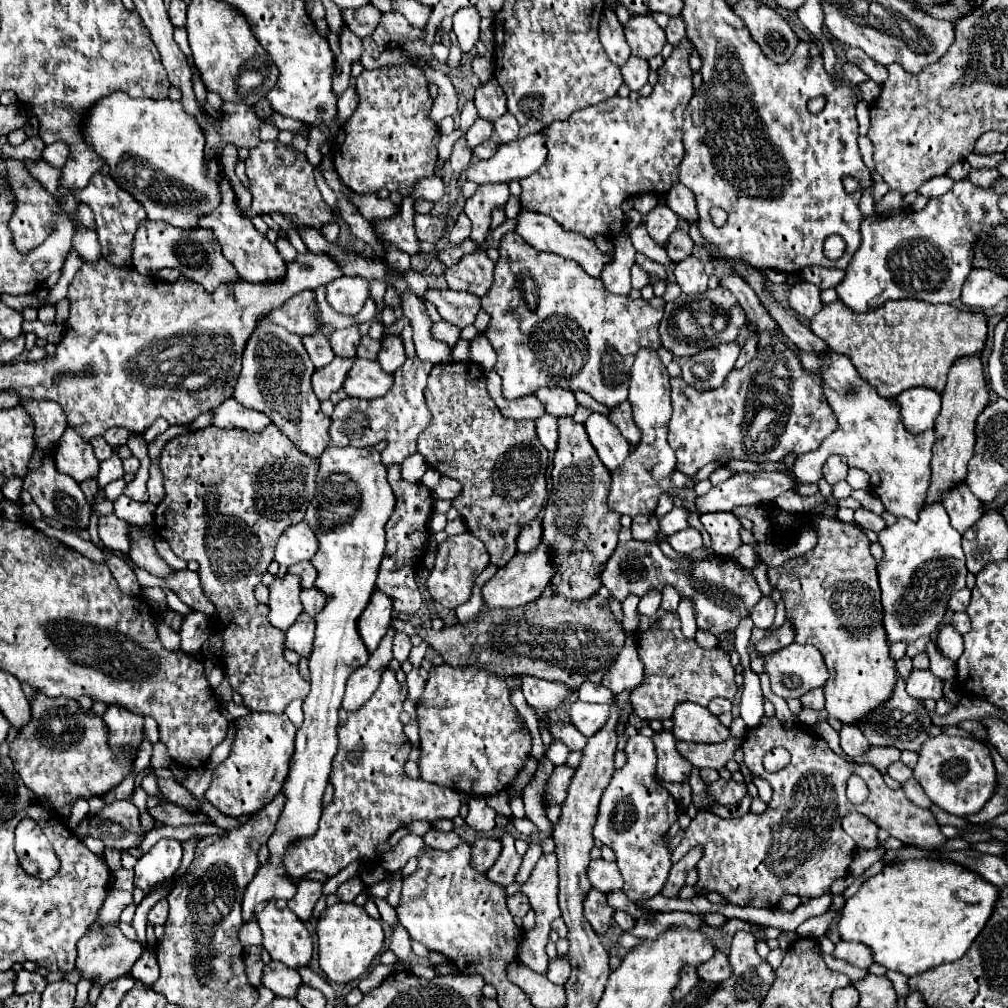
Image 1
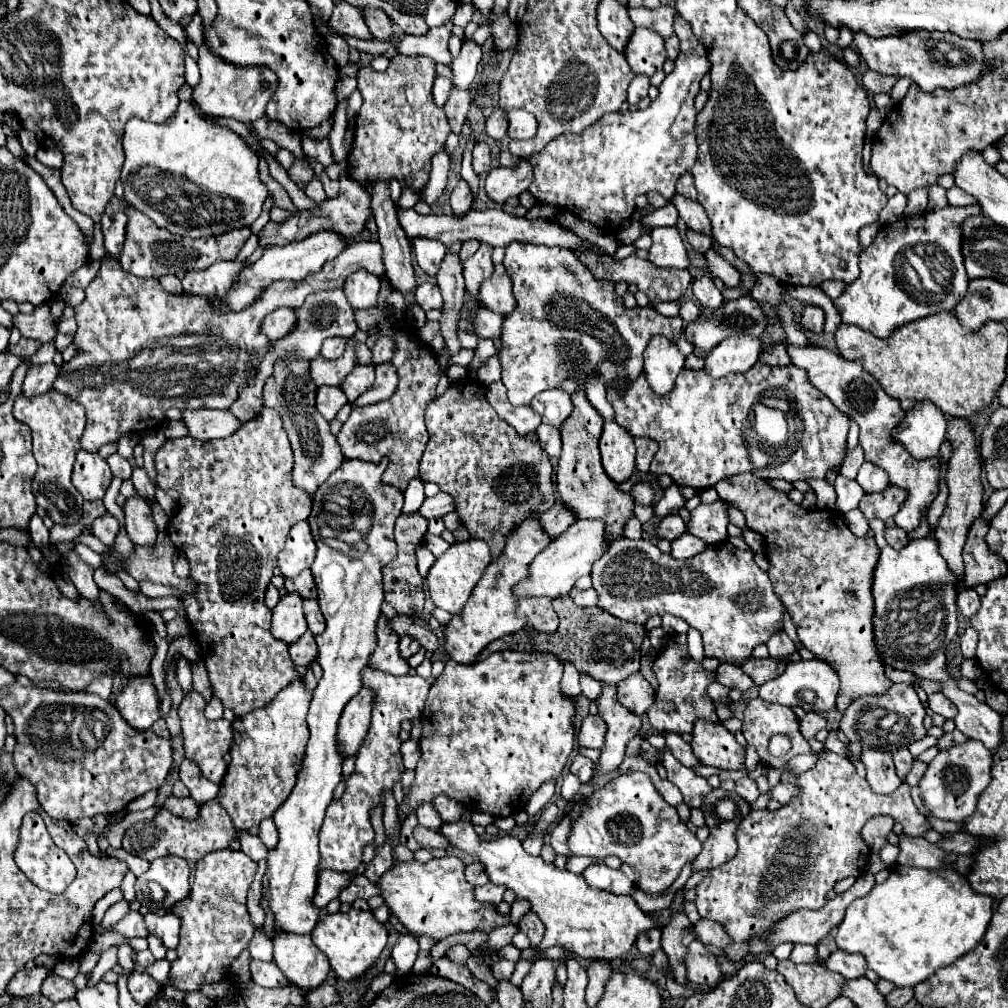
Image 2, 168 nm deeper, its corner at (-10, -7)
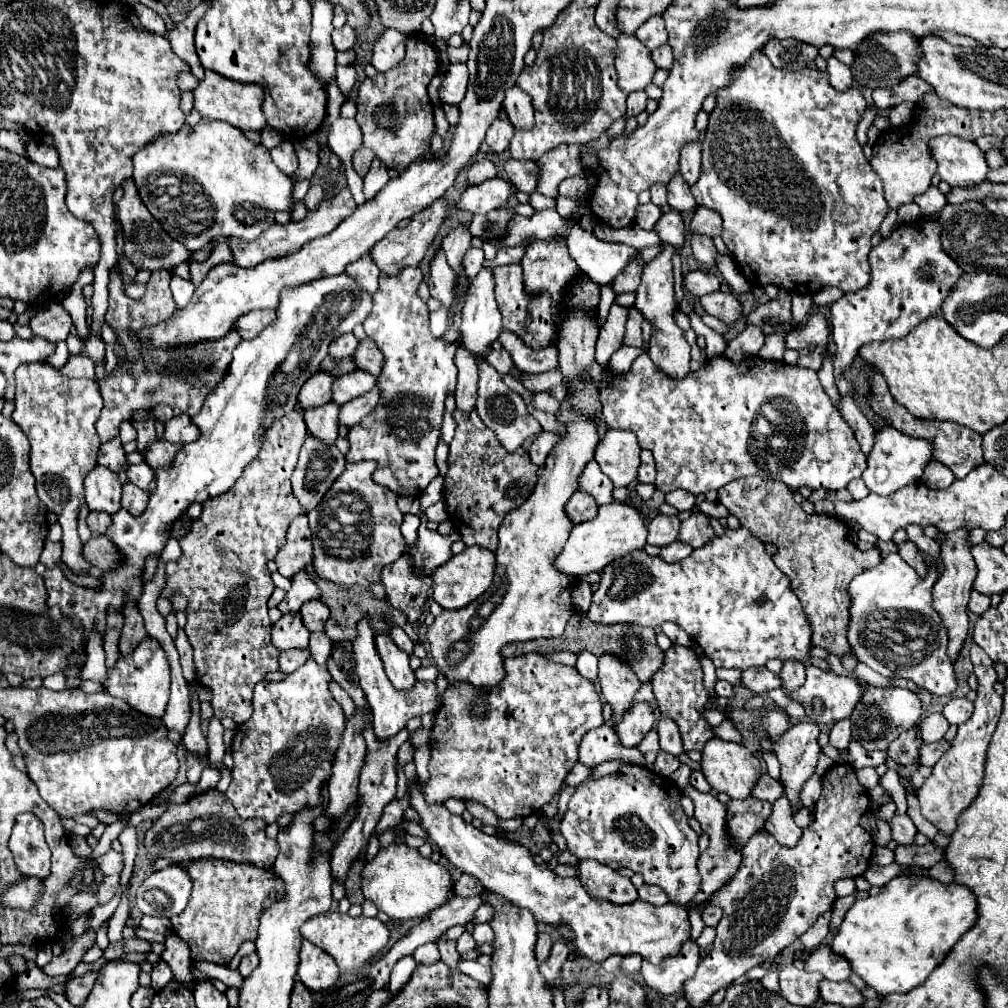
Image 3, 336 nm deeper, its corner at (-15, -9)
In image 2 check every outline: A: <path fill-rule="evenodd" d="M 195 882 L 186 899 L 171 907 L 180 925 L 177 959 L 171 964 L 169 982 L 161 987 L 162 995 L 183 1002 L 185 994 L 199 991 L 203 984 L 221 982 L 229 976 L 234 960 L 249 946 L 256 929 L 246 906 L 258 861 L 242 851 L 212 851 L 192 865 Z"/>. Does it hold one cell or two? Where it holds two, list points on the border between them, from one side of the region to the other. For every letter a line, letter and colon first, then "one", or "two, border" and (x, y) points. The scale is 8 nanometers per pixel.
A: one

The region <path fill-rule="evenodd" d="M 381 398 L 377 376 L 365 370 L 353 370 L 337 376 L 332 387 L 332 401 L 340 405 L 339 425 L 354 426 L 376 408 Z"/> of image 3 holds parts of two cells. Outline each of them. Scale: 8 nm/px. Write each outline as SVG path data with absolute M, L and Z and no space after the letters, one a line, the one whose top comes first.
M353 370L337 376L332 387L332 401L337 405L344 405L353 398L358 398L368 393L377 385L377 376L365 370Z
M376 385L363 396L353 398L352 401L340 405L339 425L345 427L354 426L354 424L360 422L364 416L367 416L376 408L380 398L381 388Z

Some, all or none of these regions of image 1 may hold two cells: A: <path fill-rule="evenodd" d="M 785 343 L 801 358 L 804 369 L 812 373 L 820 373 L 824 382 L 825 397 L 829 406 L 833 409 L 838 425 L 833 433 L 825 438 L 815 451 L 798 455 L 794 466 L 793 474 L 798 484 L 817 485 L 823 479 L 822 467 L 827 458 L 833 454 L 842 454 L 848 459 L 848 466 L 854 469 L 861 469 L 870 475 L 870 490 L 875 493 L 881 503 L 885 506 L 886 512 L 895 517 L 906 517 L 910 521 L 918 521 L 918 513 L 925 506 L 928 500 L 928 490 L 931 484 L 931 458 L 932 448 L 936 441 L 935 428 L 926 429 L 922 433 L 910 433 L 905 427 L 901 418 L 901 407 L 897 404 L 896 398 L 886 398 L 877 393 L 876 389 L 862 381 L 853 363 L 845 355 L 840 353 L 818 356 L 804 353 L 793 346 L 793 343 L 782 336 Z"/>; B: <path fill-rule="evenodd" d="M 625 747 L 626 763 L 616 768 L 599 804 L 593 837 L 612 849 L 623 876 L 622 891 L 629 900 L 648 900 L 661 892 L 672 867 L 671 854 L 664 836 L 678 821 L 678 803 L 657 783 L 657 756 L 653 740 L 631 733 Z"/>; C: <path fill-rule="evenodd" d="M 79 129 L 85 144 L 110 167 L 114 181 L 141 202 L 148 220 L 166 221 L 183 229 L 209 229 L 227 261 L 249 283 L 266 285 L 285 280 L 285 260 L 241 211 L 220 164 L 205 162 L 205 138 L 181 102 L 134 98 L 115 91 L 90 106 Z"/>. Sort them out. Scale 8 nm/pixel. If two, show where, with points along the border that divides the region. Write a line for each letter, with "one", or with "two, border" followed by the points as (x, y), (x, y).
A: one
B: one
C: two, border (221, 173), (217, 181), (217, 191), (219, 193), (217, 205), (197, 218), (198, 227)

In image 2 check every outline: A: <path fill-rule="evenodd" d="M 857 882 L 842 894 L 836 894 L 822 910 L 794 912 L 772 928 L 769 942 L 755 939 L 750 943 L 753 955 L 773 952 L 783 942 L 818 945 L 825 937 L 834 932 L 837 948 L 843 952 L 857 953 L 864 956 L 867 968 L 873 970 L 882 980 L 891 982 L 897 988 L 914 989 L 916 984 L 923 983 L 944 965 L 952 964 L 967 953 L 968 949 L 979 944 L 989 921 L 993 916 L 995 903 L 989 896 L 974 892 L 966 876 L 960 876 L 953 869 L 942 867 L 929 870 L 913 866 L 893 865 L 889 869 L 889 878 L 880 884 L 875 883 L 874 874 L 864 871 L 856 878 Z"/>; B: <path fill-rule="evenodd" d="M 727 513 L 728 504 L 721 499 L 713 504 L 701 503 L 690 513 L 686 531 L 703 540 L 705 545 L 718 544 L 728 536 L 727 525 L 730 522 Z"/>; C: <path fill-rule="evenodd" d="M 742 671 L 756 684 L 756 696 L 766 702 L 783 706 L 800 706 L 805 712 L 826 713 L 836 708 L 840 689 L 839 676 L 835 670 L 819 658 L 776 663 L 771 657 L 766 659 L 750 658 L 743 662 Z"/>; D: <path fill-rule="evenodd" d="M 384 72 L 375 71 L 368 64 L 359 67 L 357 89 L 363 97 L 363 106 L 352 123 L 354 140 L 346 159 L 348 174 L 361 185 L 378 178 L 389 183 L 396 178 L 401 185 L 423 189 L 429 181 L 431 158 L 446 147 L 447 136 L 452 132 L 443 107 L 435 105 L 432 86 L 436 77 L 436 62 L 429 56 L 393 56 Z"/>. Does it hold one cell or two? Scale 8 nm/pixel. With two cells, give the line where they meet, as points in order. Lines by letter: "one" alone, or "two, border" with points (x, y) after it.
A: two, border (875, 883), (866, 894), (857, 897), (846, 908), (842, 920), (835, 927), (834, 931)
B: one
C: two, border (786, 663), (781, 673), (756, 688)
D: one

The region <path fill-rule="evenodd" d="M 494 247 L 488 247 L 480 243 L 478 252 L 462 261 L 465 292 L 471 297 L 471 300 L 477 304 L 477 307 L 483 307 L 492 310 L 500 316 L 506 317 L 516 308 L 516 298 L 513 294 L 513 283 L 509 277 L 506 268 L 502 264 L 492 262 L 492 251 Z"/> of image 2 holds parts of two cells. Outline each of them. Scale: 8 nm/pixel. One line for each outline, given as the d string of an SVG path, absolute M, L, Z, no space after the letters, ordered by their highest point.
M480 243L478 252L462 261L465 292L471 297L471 300L480 307L479 290L485 279L491 277L494 271L492 262L492 251L494 247L488 247Z
M503 263L496 264L491 277L481 284L479 301L483 307L506 317L516 308L516 298L512 288L511 277Z

